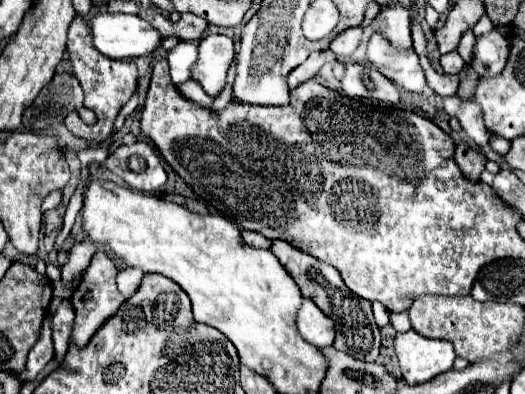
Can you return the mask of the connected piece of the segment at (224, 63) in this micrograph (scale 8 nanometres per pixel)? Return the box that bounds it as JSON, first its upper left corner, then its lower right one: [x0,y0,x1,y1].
[194,35,234,95]

